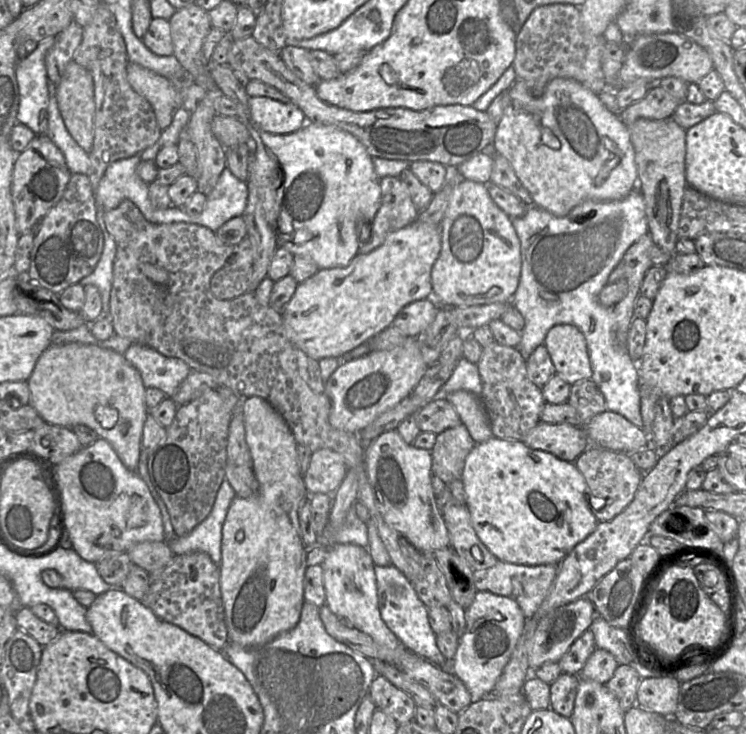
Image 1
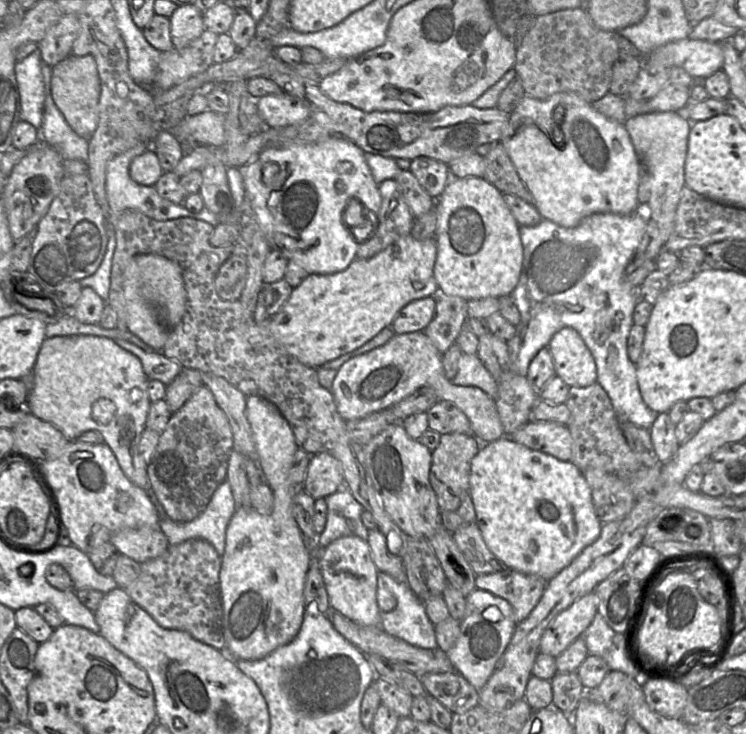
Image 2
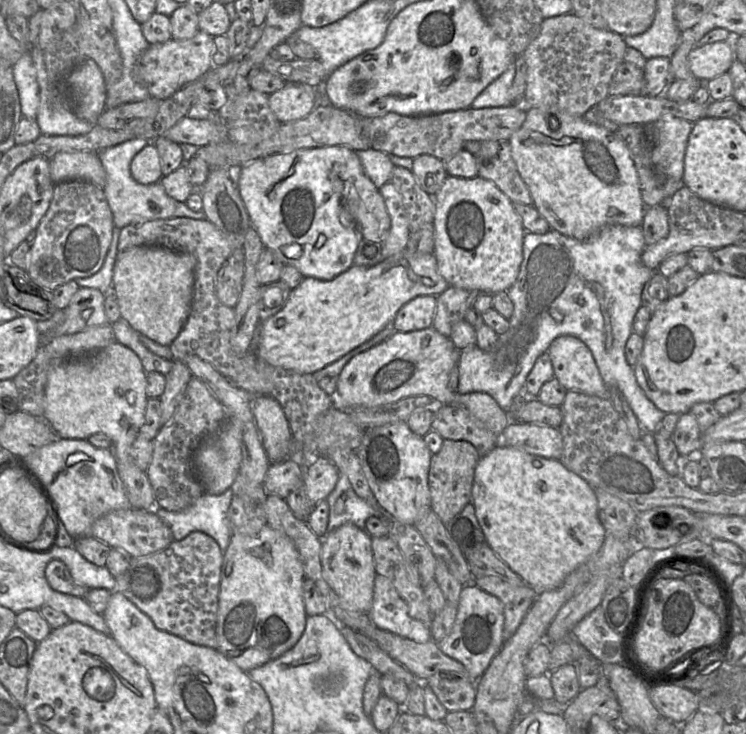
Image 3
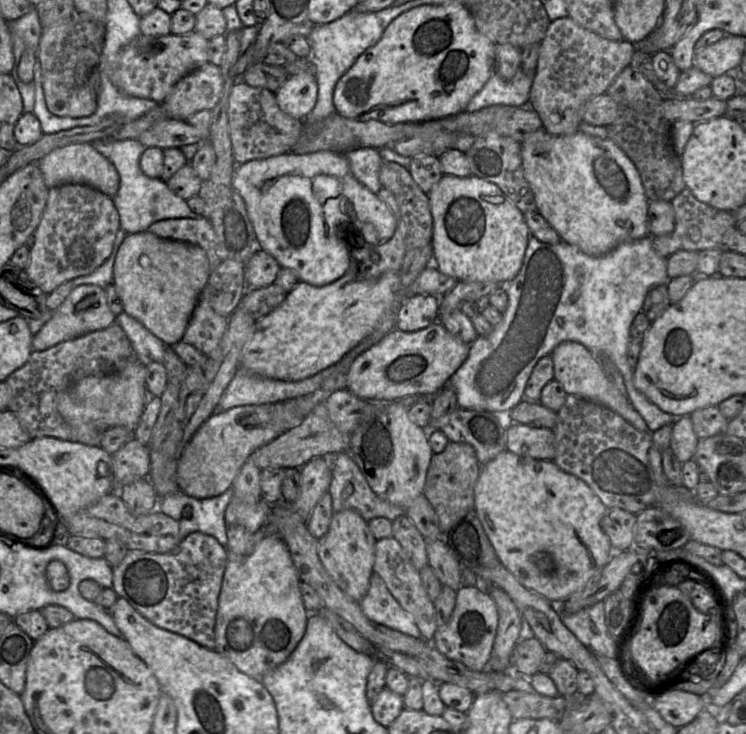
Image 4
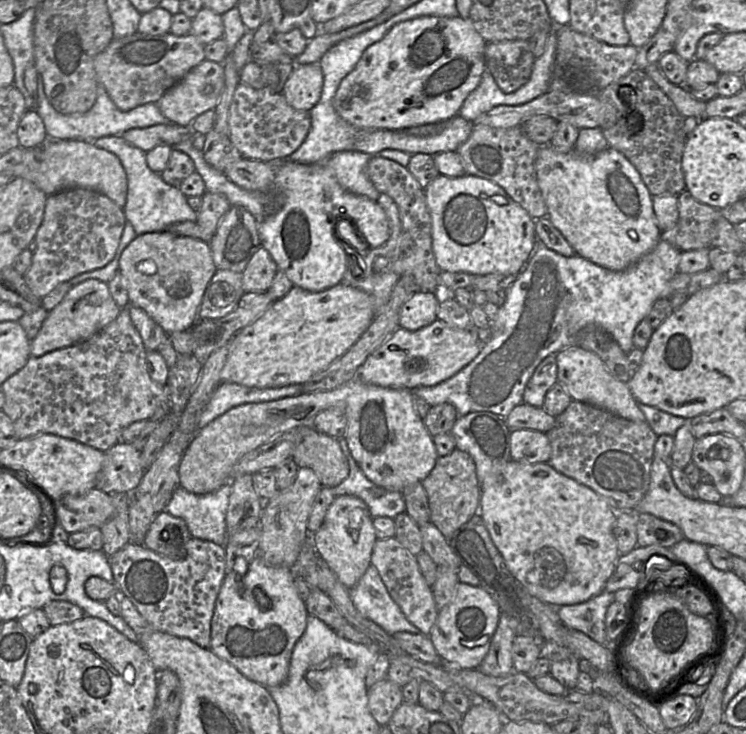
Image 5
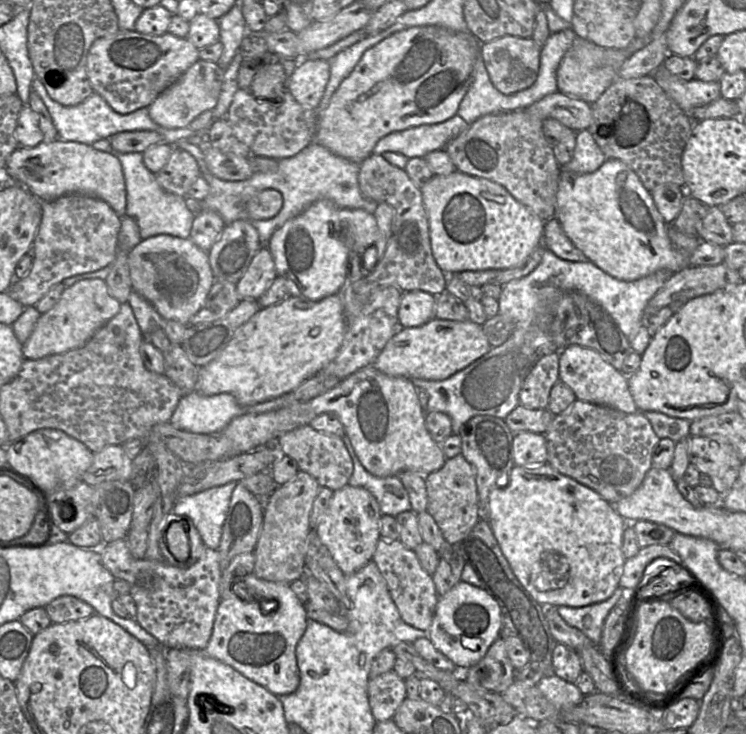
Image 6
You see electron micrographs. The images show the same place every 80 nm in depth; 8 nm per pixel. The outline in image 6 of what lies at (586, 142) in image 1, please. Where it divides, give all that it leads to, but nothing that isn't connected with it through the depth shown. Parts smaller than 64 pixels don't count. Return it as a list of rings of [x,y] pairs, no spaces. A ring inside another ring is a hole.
[[[607,159],[596,171],[576,174],[561,170],[554,217],[587,259],[621,281],[635,281],[660,270],[678,273],[690,266],[689,256],[676,249],[668,235],[668,224],[657,210],[651,193],[635,171],[618,159]]]

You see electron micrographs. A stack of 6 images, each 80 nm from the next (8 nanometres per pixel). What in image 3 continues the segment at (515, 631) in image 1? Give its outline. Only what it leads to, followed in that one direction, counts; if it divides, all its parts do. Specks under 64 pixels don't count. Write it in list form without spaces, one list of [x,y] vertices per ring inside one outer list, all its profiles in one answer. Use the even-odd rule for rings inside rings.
[[[464,586],[460,593],[452,630],[436,644],[444,654],[463,664],[471,681],[477,682],[504,644],[503,625],[502,602],[477,586]]]

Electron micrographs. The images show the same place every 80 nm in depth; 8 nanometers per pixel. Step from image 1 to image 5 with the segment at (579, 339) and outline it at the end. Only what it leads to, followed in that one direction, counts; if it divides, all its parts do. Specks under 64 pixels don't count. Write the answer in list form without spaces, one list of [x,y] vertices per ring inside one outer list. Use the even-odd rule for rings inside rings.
[[[570,345],[559,351],[555,357],[557,382],[564,387],[572,400],[593,405],[627,420],[646,421],[628,388],[628,383],[615,379],[596,354],[577,345]]]

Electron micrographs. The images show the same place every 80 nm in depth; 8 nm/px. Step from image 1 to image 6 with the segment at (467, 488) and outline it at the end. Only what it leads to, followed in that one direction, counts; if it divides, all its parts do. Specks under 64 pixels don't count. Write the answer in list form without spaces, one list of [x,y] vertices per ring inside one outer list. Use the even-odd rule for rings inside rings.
[[[549,463],[535,466],[515,465],[510,472],[507,486],[494,488],[489,494],[488,523],[513,573],[532,597],[541,605],[569,607],[587,606],[608,599],[619,587],[619,580],[623,573],[623,567],[626,560],[622,552],[623,533],[628,522],[618,514],[612,504],[607,502],[596,491],[577,482],[569,476],[563,475]]]

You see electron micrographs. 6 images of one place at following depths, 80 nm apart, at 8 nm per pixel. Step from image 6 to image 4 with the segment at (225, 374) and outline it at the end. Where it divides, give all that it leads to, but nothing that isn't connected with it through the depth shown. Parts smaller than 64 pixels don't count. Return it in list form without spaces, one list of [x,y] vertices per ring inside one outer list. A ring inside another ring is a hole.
[[[346,272],[338,280],[319,287],[300,281],[287,294],[281,305],[257,320],[254,331],[243,348],[241,367],[259,376],[275,380],[300,381],[311,377],[335,365],[369,336],[398,298],[400,290],[399,272],[386,272],[377,279],[368,280],[357,279]]]

